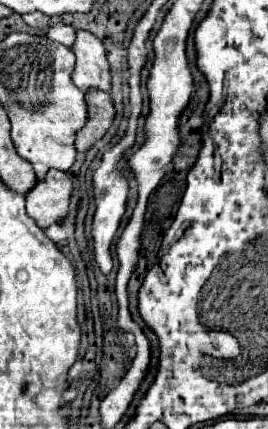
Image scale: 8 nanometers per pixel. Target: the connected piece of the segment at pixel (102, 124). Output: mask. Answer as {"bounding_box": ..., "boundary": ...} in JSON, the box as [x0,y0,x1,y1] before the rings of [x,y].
{"bounding_box":[75,91,115,151],"boundary":[[[89,91],[87,95],[87,103],[89,103],[89,121],[87,125],[77,133],[75,139],[75,147],[77,151],[89,151],[111,127],[113,119],[115,119],[115,107],[113,107],[113,99],[103,93],[103,91]]]}

